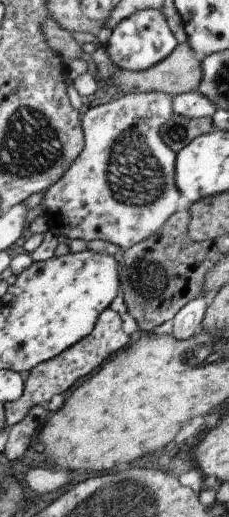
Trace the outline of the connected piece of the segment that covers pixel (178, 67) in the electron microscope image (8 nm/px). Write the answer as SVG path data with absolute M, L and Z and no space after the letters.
M183 42L177 45L168 56L156 62L152 67L138 71L118 69L117 74L110 76L108 79L100 79L101 86L105 89L108 86L114 85L124 94L160 92L169 96L175 96L194 92L201 76L199 61L195 57L195 54L192 53L191 47L186 42Z

